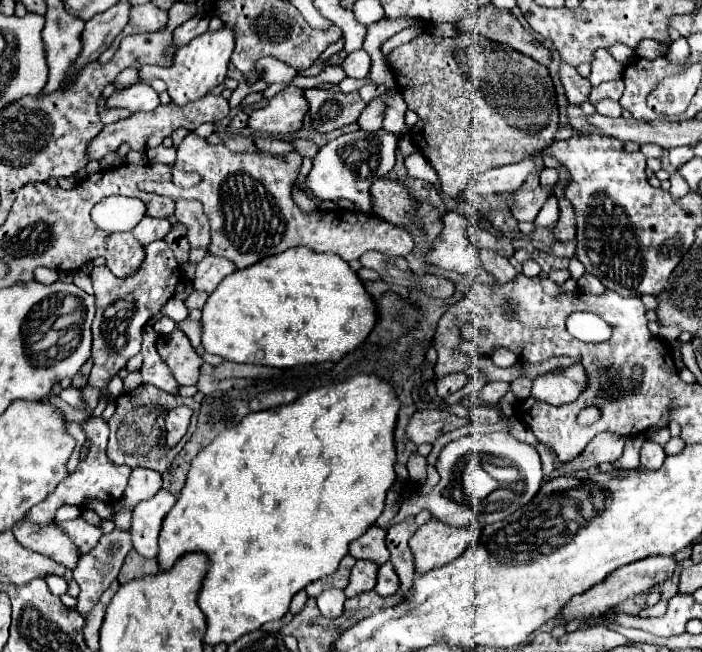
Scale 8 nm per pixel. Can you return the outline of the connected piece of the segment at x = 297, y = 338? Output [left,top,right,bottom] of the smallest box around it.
[202,247,378,369]

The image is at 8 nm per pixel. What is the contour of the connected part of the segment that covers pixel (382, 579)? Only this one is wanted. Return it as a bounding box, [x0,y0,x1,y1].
[374,563,400,597]

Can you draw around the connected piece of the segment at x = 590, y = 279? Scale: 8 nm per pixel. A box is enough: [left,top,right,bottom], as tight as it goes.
[578,273,604,295]

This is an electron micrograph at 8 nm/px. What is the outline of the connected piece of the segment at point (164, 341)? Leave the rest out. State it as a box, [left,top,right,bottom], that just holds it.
[156,329,202,385]

